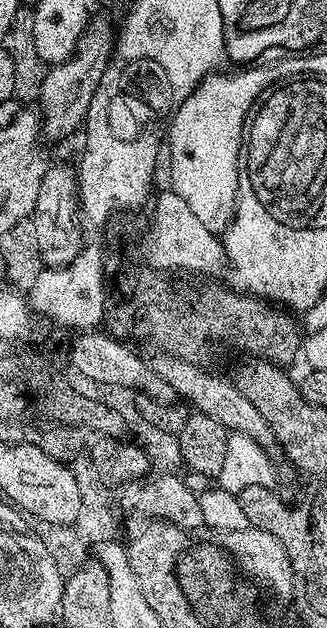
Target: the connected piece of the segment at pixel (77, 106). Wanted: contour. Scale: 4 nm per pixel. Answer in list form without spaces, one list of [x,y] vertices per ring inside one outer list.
[[[98,17],[90,18],[74,55],[66,62],[51,65],[45,71],[40,91],[40,117],[47,139],[66,138],[77,126],[79,129],[86,121],[88,104],[92,104],[92,96],[96,92],[98,82],[104,76],[116,41],[115,27],[110,27],[108,19]]]

